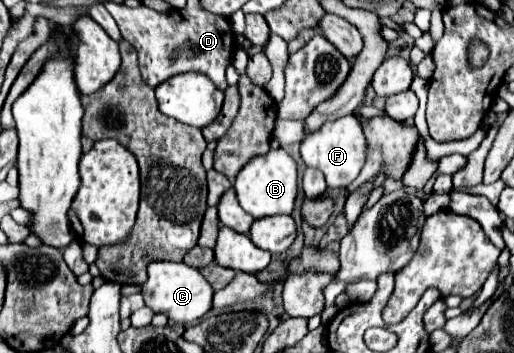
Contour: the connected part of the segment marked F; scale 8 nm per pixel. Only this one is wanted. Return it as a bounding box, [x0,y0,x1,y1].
[300,115,368,189]

